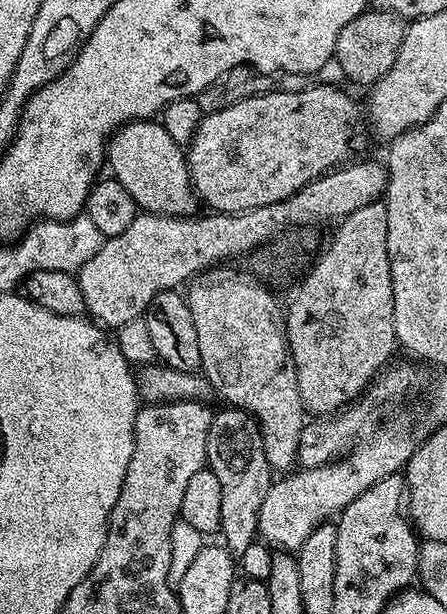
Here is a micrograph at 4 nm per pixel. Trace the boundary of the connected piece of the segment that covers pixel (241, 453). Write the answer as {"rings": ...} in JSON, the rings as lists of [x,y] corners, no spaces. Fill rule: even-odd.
{"rings":[[[218,408],[214,412],[207,431],[205,460],[215,479],[219,479],[219,491],[223,494],[219,515],[220,540],[230,553],[240,555],[258,540],[259,507],[263,507],[263,499],[271,484],[271,467],[267,463],[263,435],[256,419],[242,409],[221,408],[225,409]]]}

